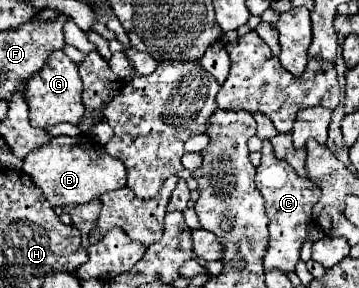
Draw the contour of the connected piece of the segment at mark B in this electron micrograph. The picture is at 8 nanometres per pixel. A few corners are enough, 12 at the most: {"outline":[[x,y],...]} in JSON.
{"outline":[[57,136],[23,172],[53,206],[91,202],[127,184],[93,138]]}

